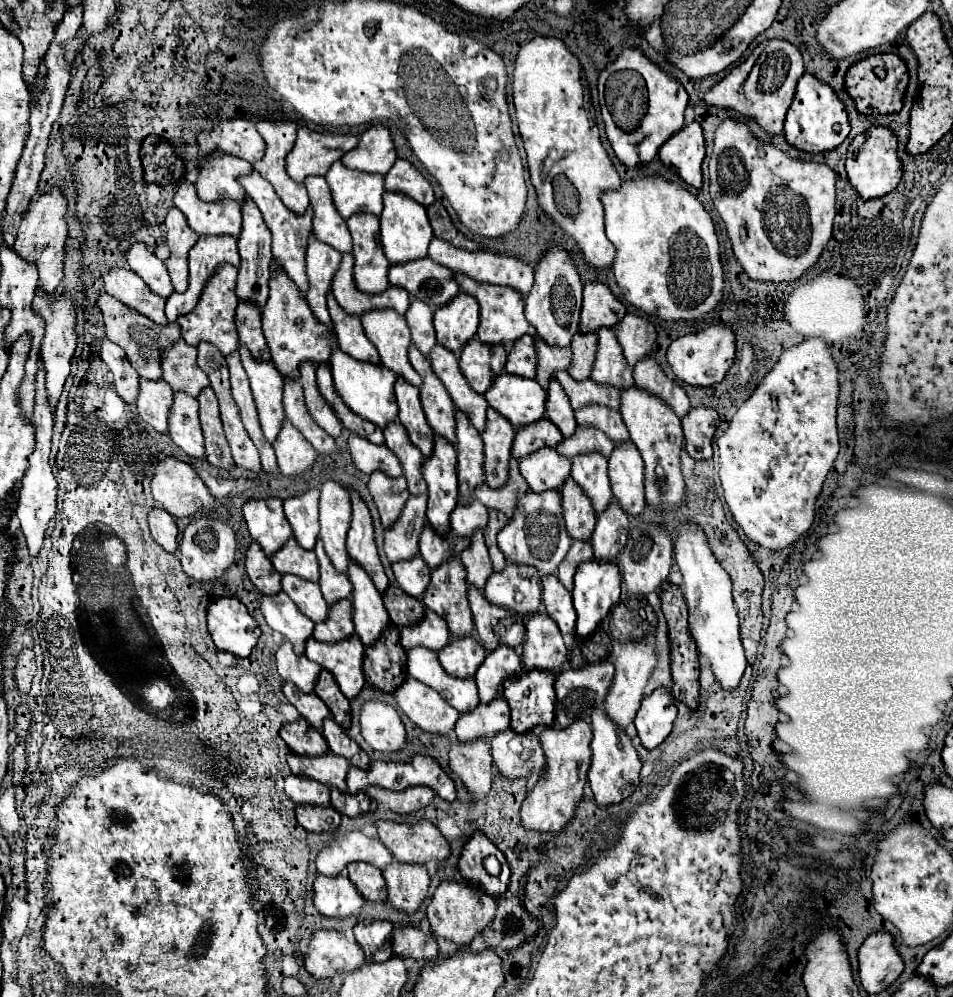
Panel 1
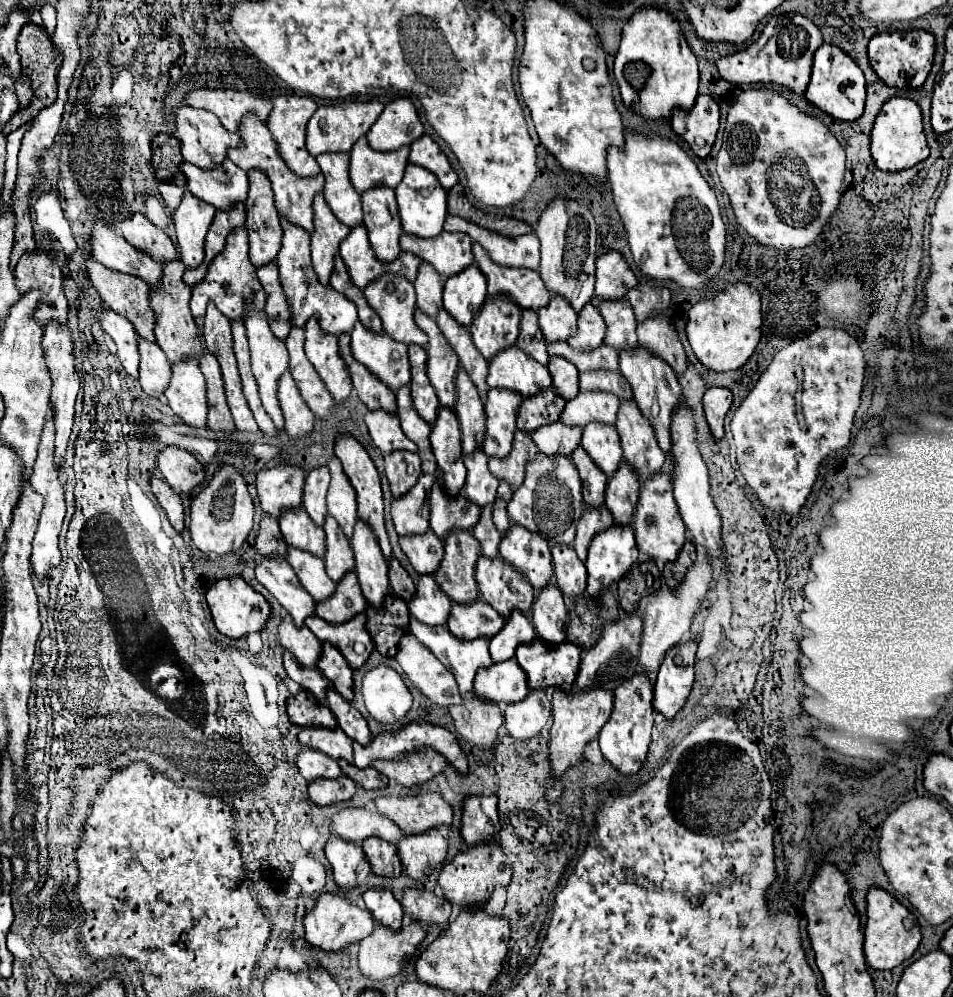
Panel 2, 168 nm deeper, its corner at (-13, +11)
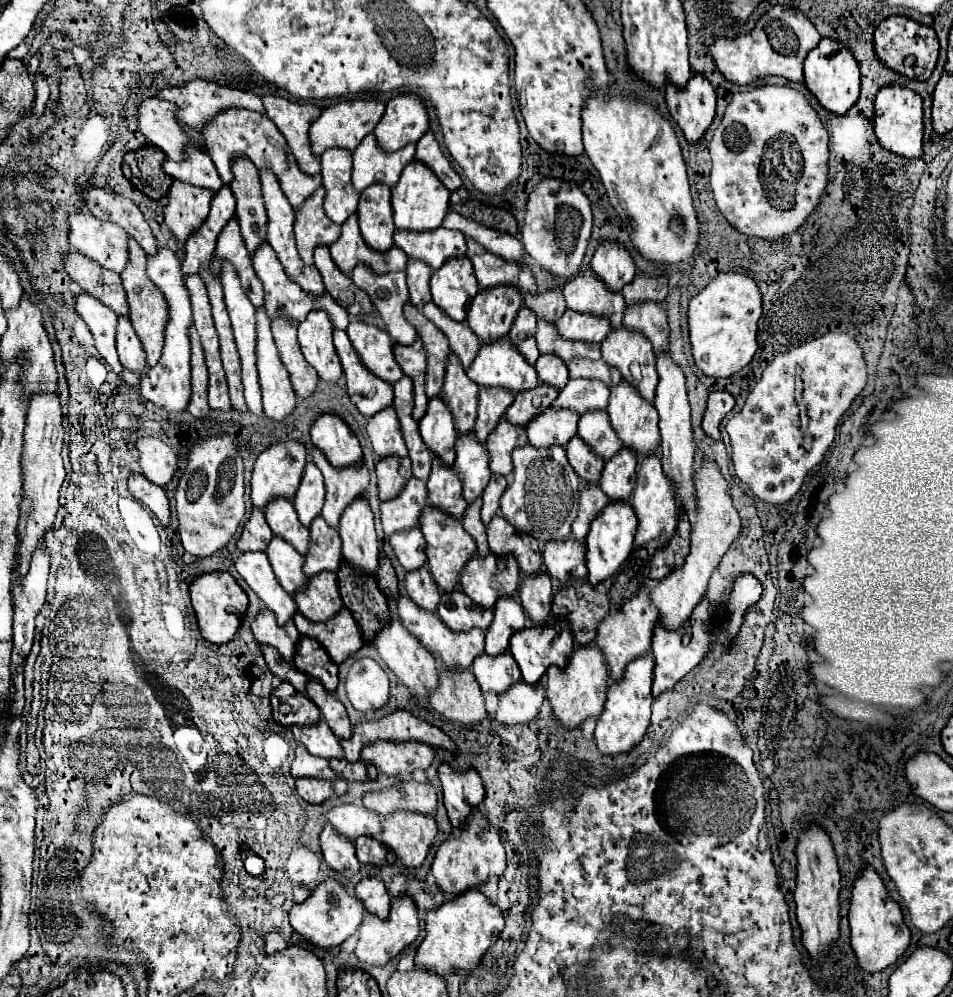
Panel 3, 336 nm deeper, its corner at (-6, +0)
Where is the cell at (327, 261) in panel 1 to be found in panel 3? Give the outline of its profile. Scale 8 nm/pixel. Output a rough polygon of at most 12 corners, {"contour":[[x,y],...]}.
{"contour":[[326,190],[296,212],[294,234],[300,258],[314,264],[318,244],[332,244],[340,226],[324,214]]}

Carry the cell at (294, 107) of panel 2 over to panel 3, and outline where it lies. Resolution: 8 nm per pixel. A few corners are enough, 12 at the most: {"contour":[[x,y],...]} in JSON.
{"contour":[[262,98],[306,174],[320,172],[308,130],[320,116],[310,102]]}

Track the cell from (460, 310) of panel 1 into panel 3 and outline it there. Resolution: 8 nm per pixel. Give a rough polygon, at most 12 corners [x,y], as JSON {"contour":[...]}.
{"contour":[[466,256],[432,274],[432,300],[462,322],[478,294]]}

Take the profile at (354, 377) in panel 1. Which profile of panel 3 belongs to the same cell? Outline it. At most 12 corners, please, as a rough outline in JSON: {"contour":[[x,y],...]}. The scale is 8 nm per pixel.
{"contour":[[360,320],[346,328],[364,366],[394,384],[404,374],[386,330]]}

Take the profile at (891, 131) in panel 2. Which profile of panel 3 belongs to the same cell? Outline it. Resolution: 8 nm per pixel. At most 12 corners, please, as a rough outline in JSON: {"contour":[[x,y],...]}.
{"contour":[[884,86],[874,100],[882,148],[922,156],[922,98]]}

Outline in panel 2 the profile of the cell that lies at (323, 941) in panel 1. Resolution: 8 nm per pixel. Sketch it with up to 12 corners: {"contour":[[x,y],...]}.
{"contour":[[325,893],[303,917],[305,939],[343,951],[365,939],[375,921],[367,909]]}

